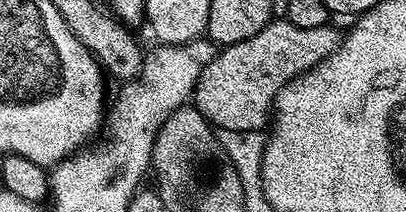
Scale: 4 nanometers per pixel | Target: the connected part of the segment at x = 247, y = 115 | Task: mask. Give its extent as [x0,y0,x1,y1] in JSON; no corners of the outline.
[193,19,341,131]

